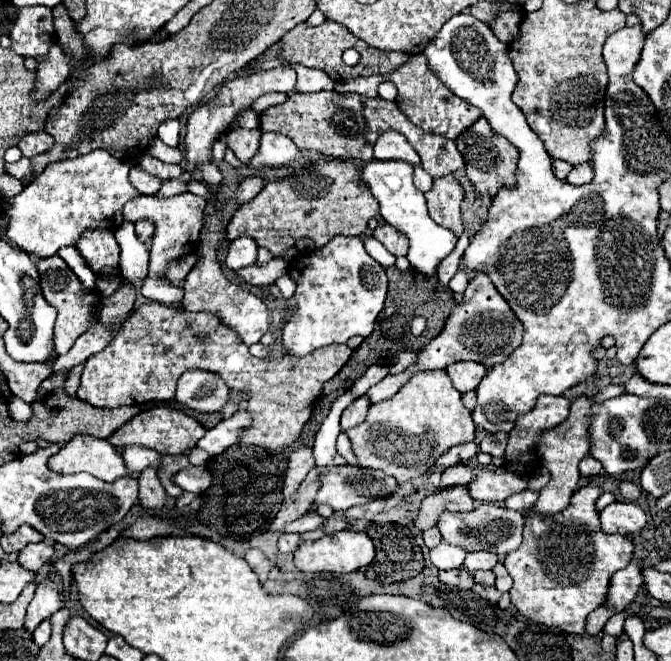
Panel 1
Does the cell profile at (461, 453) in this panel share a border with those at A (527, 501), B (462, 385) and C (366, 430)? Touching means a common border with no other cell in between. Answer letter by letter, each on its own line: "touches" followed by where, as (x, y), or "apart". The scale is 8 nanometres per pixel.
A: apart
B: apart
C: touches (449, 449)

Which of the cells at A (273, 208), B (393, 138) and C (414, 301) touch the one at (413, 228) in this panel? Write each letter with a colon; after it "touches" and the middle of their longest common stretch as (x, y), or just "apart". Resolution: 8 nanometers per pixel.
A: touches (371, 192)
B: touches (396, 159)
C: touches (422, 273)

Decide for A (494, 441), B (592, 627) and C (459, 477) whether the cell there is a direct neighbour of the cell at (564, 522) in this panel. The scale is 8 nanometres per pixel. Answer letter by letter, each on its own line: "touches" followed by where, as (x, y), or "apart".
A: apart
B: touches (588, 615)
C: apart

